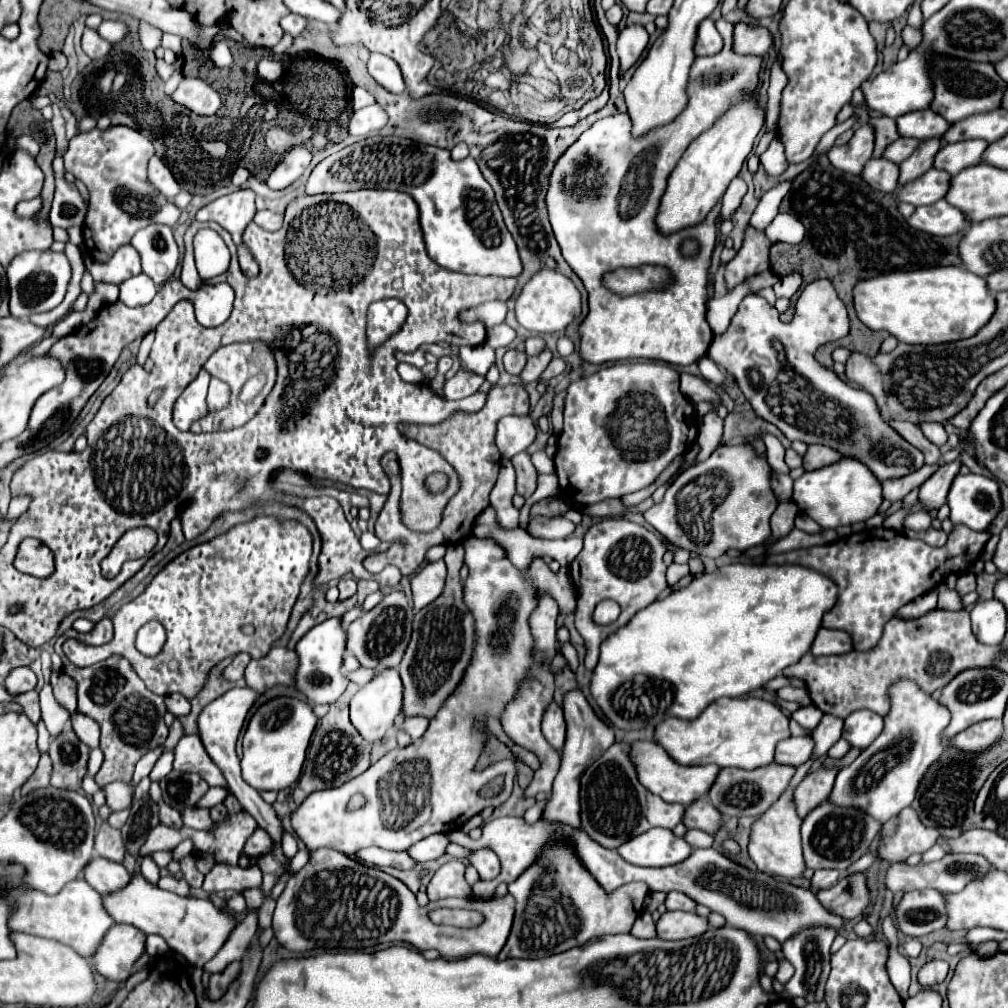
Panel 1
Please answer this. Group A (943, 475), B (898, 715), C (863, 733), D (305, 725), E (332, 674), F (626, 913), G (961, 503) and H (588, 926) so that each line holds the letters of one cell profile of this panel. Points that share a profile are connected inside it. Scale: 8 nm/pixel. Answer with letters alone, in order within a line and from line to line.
A
B
C
D
E
F H
G

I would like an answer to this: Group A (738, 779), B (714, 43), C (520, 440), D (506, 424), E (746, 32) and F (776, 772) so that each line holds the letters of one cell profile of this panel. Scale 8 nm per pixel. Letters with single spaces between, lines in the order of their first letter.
A F
B
C D
E

